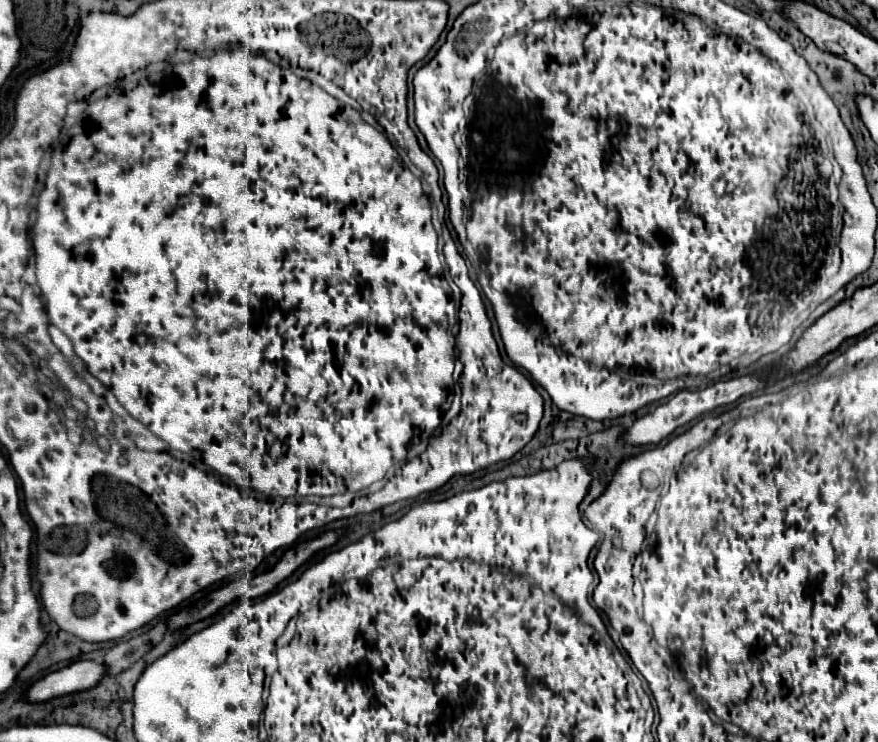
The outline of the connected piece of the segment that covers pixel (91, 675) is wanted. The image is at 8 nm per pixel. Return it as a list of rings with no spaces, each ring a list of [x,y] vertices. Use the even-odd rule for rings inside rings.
[[[75,661],[39,679],[25,695],[29,701],[49,701],[61,695],[89,691],[107,675],[109,667],[97,661]]]

